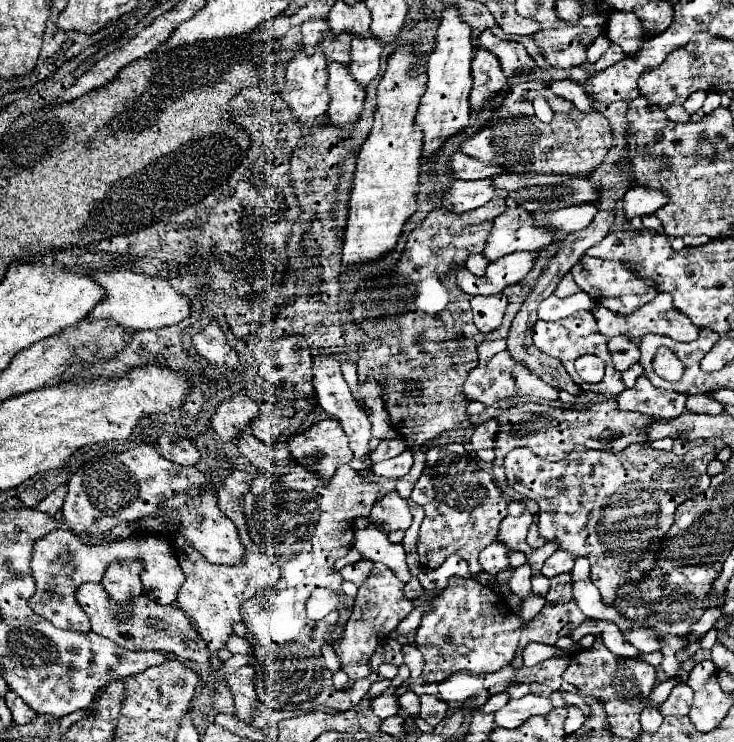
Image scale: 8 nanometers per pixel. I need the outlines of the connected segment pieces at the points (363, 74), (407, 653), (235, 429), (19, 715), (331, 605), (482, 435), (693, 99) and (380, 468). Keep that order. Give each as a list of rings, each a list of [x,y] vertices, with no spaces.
[[[353,36],[351,40],[351,62],[349,72],[351,76],[367,86],[379,74],[379,56],[383,52],[381,42],[375,36]]]
[[[410,644],[404,645],[403,654],[404,663],[409,666],[409,670],[411,670],[411,678],[421,676],[421,670],[423,670],[425,662],[418,648]]]
[[[241,392],[215,406],[211,424],[221,440],[233,440],[239,432],[249,428],[249,422],[257,416],[257,410],[257,402]]]
[[[7,694],[7,706],[9,706],[12,719],[15,724],[29,724],[29,722],[33,722],[35,720],[35,712],[19,698],[19,696],[15,696],[15,694]]]
[[[317,588],[307,600],[307,618],[321,620],[329,612],[333,612],[341,606],[343,606],[343,596],[339,592],[333,592],[327,588]]]
[[[487,420],[481,426],[475,428],[475,434],[471,438],[471,446],[477,454],[477,458],[491,462],[493,460],[493,436],[497,432],[497,420]]]
[[[696,91],[692,93],[687,100],[685,100],[685,106],[687,106],[687,112],[693,114],[697,112],[699,108],[702,108],[704,101],[706,99],[706,93],[703,91]]]
[[[405,448],[399,456],[373,464],[371,470],[383,478],[401,478],[409,472],[411,466],[413,466],[413,448]]]

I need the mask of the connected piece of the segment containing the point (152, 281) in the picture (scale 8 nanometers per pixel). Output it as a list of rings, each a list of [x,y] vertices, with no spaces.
[[[127,270],[93,272],[91,278],[105,290],[105,296],[87,314],[87,320],[113,320],[113,324],[127,330],[155,330],[181,322],[189,316],[189,300],[179,294],[165,278],[149,278]]]

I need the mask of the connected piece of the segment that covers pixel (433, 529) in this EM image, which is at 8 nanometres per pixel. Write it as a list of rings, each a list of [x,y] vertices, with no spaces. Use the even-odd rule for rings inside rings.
[[[429,448],[427,466],[419,476],[411,500],[425,508],[425,520],[417,536],[417,554],[423,568],[437,568],[447,556],[459,554],[467,561],[472,574],[481,572],[479,552],[493,542],[499,530],[499,522],[507,514],[507,502],[497,488],[493,474],[481,470],[477,462],[463,452]],[[467,542],[473,546],[469,548]]]

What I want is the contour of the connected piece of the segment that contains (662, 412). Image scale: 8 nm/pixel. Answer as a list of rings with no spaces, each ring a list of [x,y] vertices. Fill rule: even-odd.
[[[639,376],[633,388],[617,396],[621,410],[635,410],[653,418],[677,418],[685,408],[685,400],[685,394],[655,388],[645,376]]]

